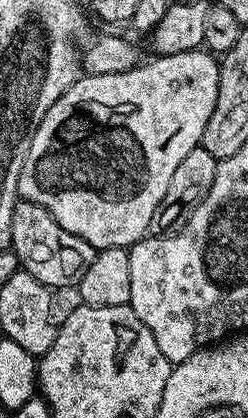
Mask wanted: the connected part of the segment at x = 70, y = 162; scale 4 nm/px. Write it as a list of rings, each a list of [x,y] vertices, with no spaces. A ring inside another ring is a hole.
[[[204,48],[152,59],[119,75],[90,73],[78,77],[74,85],[51,103],[51,111],[43,115],[19,175],[20,200],[39,203],[63,231],[87,239],[98,251],[128,249],[149,233],[155,207],[163,203],[163,195],[167,195],[167,186],[179,163],[200,146],[207,119],[215,111],[215,99],[219,99],[221,66],[218,58]]]

